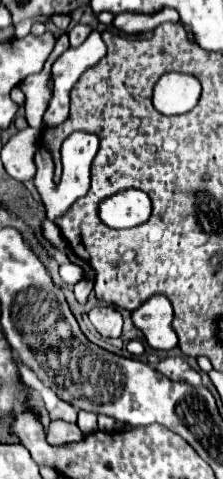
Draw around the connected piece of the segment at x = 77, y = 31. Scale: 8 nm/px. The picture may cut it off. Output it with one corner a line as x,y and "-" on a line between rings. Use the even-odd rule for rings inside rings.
77,24
77,26
73,26
73,28
69,30
69,42
71,42
71,46
77,48
77,46
89,36
89,32
91,32
91,28
85,26
85,24

